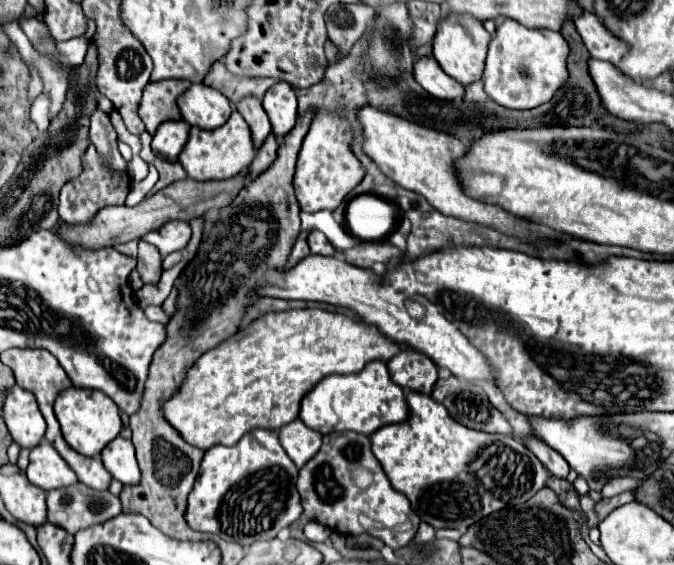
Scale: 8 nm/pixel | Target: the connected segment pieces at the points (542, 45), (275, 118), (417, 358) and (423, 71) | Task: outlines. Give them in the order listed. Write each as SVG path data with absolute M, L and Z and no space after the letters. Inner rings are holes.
M504 18L494 32L488 48L484 90L500 106L528 110L548 102L554 92L568 80L568 42L552 30L530 30L518 22Z
M278 82L268 90L264 96L264 110L272 124L272 134L276 136L278 144L284 142L284 136L296 126L298 112L296 112L296 96L292 94L292 86L288 82Z
M404 350L388 362L392 380L402 386L422 394L430 394L438 380L438 366L416 350Z
M432 56L416 58L414 62L414 78L424 90L440 100L454 100L464 96L464 86L450 78L440 64Z

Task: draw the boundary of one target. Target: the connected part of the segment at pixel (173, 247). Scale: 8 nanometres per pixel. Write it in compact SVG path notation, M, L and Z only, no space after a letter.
M174 220L174 222L166 222L162 228L150 232L150 234L142 236L142 240L154 244L160 250L160 254L166 256L170 252L186 248L190 242L190 236L192 236L190 224L184 220Z

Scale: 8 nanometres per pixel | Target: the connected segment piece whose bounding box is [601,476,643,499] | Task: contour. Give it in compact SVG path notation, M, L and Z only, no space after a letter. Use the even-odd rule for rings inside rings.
M628 476L625 477L616 477L609 480L609 482L602 488L601 496L602 498L612 498L617 496L625 491L634 490L640 484L642 484L643 480L638 480L634 478L630 478Z

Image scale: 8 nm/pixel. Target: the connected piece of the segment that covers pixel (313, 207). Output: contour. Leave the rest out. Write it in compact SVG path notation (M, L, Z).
M316 114L298 154L294 186L302 212L336 210L344 196L364 178L364 168L350 150L352 128L340 114Z

